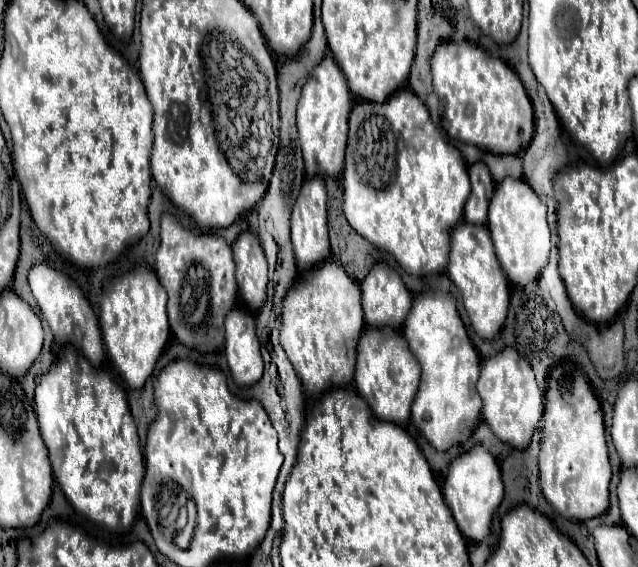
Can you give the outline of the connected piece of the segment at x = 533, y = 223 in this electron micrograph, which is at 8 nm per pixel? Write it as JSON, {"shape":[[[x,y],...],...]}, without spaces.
{"shape":[[[505,178],[497,188],[495,196],[489,204],[489,220],[487,228],[491,232],[491,240],[495,246],[497,260],[509,282],[513,286],[527,286],[537,280],[541,270],[549,260],[549,224],[547,224],[547,206],[541,198],[531,190],[525,180]]]}

